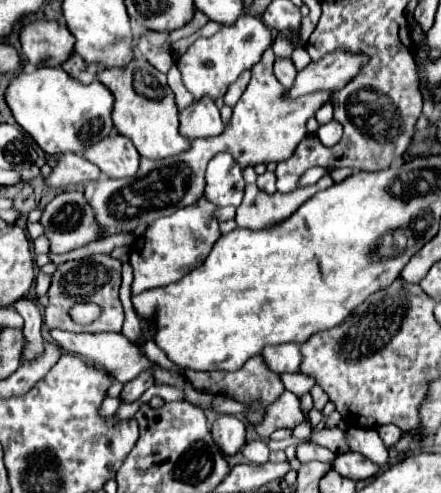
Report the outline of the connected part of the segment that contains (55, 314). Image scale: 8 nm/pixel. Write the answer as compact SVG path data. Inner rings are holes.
M94 255L82 261L68 261L68 263L58 265L58 271L52 275L52 285L48 291L50 303L44 313L44 321L48 329L64 329L64 331L74 331L74 333L82 333L82 331L102 333L102 331L116 329L116 309L120 309L118 305L120 303L118 299L120 271L122 271L122 263L110 255ZM80 301L94 301L96 305L100 305L102 307L100 319L90 325L76 325L68 317L68 309Z

